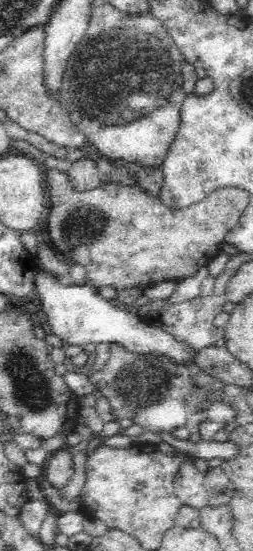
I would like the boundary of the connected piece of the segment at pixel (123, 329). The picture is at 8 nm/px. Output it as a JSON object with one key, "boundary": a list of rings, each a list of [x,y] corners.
{"boundary":[[[35,269],[35,293],[41,299],[43,311],[47,315],[51,333],[57,335],[65,345],[85,347],[89,343],[119,343],[125,345],[131,353],[141,357],[153,357],[153,353],[165,355],[177,365],[197,363],[197,351],[191,343],[181,341],[175,333],[169,333],[163,325],[141,321],[137,315],[127,313],[121,309],[117,301],[107,301],[99,295],[99,289],[85,283],[85,285],[71,285],[67,279],[53,277],[49,273],[41,273]]]}

